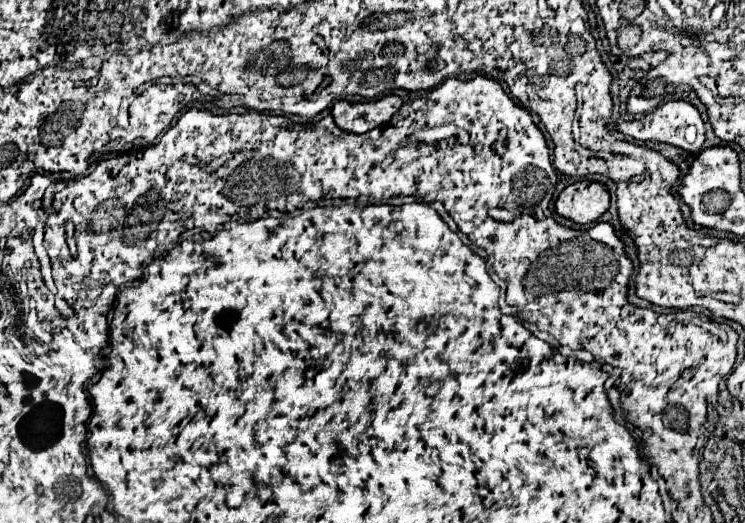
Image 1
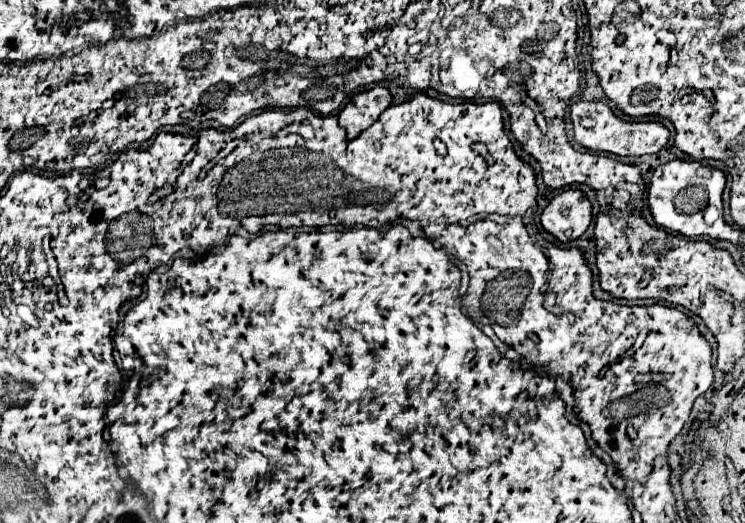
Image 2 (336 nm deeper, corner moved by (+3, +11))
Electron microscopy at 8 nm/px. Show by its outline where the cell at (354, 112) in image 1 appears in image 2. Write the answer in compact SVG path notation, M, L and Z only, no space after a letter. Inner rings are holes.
M372 87L354 95L340 111L340 125L346 129L346 139L356 139L364 129L378 121L380 113L390 107L392 95L386 87Z

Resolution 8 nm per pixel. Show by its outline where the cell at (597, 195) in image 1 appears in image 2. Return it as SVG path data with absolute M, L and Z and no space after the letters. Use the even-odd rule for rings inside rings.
M564 191L544 209L540 223L560 243L578 239L592 221L592 205L582 191Z

